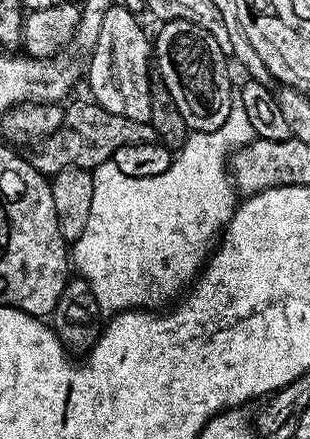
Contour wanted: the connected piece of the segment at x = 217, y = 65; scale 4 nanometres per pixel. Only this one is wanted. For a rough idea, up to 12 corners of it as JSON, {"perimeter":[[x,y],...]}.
{"perimeter":[[188,20],[157,27],[152,58],[191,131],[228,120],[228,56]]}

